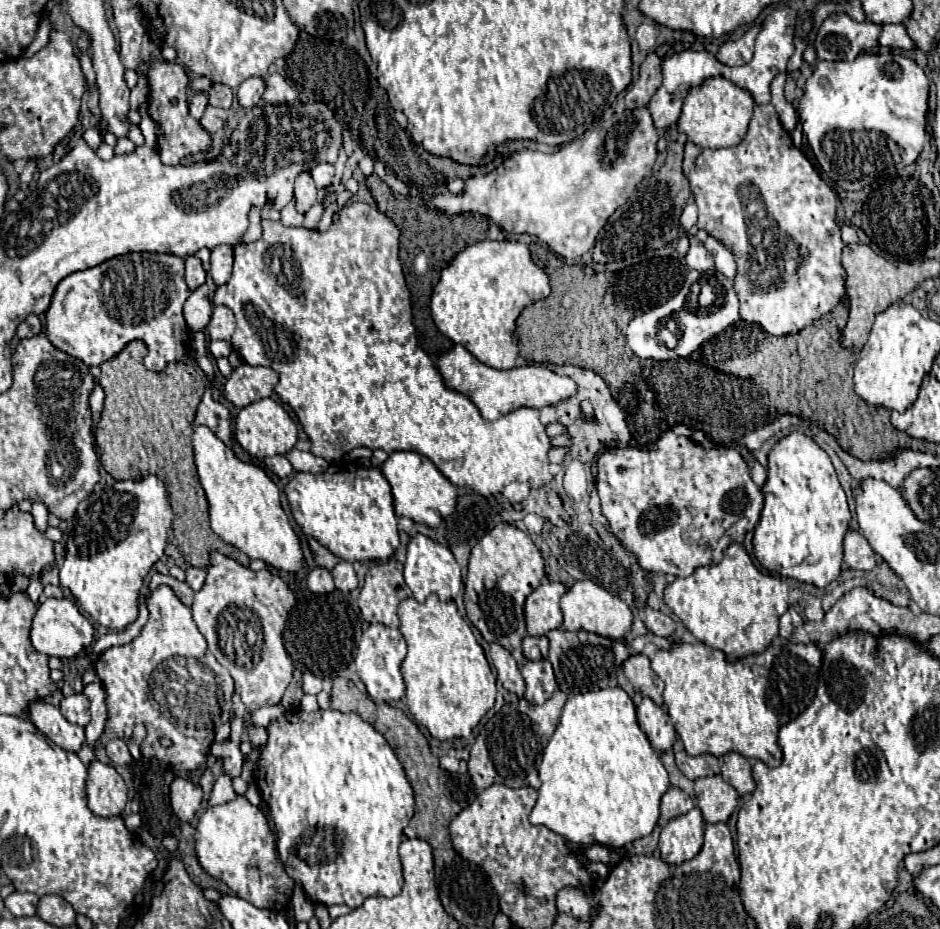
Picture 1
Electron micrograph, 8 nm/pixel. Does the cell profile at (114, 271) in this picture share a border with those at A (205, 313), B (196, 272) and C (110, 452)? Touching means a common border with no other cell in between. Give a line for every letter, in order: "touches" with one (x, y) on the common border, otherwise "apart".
A: touches (184, 316)
B: touches (183, 276)
C: touches (145, 356)

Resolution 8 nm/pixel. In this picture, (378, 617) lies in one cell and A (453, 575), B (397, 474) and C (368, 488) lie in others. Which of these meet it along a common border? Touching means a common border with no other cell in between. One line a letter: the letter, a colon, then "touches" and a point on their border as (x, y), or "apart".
A: touches (405, 581)
B: apart
C: touches (382, 560)

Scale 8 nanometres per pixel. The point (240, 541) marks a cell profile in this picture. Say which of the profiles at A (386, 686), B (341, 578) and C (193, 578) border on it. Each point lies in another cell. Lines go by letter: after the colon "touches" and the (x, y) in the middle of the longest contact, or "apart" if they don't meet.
A: apart
B: apart
C: apart

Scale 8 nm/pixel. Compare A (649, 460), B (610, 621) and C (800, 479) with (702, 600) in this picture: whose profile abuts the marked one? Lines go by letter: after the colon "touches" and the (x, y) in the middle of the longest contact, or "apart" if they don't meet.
A: touches (707, 565)
B: apart
C: touches (776, 574)

